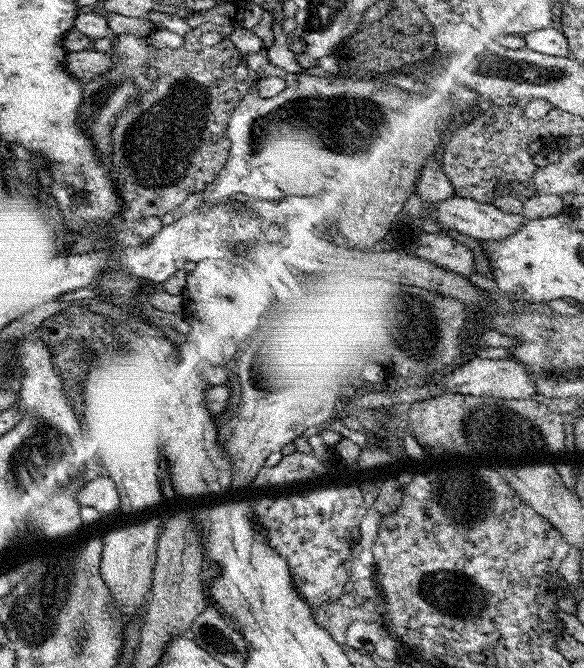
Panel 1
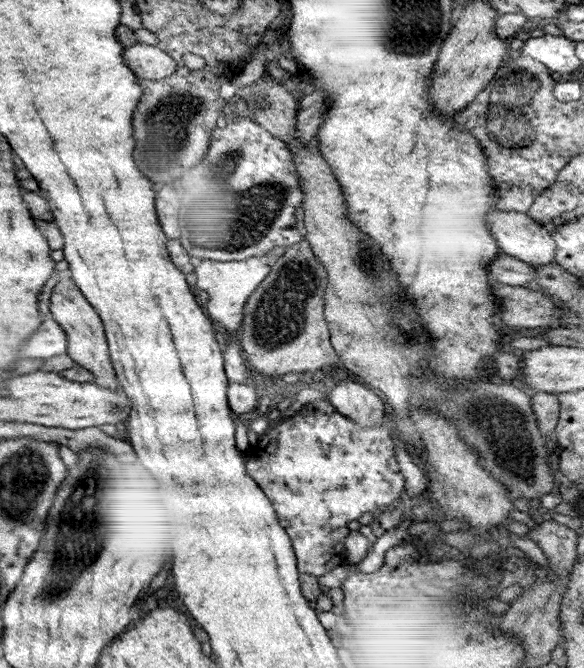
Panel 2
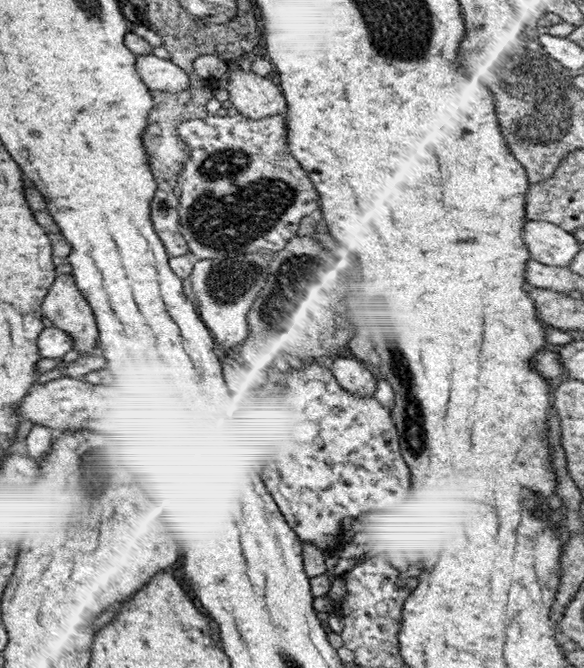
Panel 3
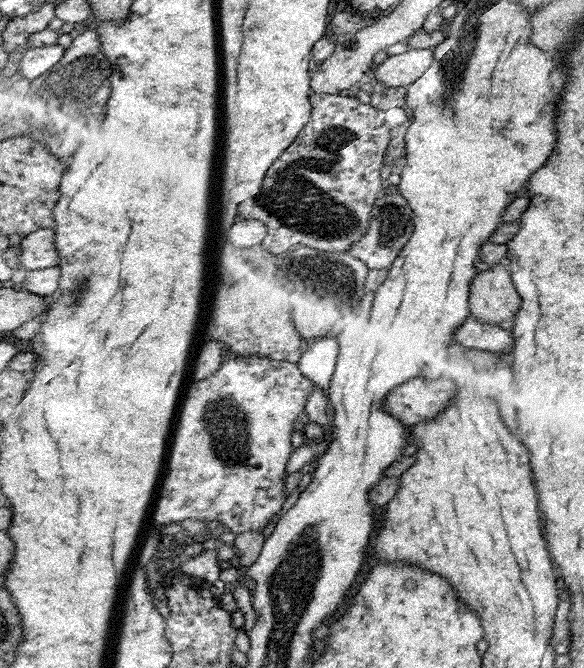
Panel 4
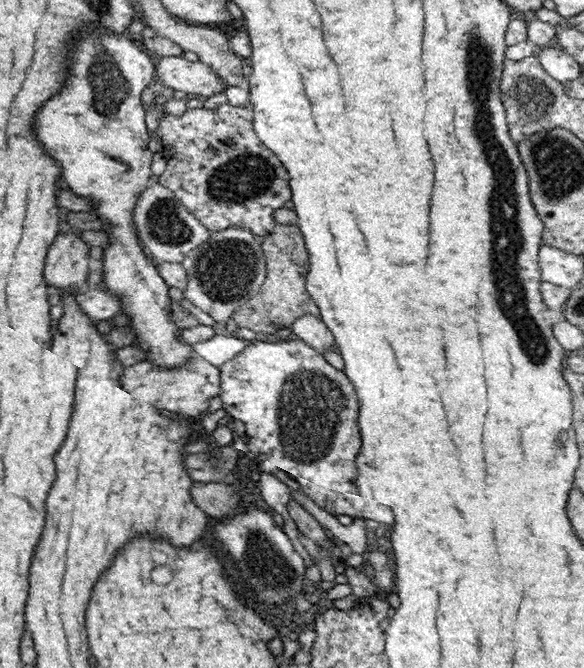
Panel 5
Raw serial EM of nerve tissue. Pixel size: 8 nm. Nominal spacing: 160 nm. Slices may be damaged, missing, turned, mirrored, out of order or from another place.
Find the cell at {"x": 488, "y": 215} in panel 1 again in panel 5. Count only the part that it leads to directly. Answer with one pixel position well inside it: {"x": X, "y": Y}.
{"x": 555, "y": 266}

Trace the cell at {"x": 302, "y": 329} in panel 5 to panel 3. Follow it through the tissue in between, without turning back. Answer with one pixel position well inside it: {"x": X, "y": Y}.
{"x": 354, "y": 377}

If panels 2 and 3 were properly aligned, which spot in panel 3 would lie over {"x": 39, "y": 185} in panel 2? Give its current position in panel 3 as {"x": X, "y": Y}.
{"x": 34, "y": 191}

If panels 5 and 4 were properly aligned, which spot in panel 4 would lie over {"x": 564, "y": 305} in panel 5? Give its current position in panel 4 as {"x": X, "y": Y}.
{"x": 19, "y": 302}

